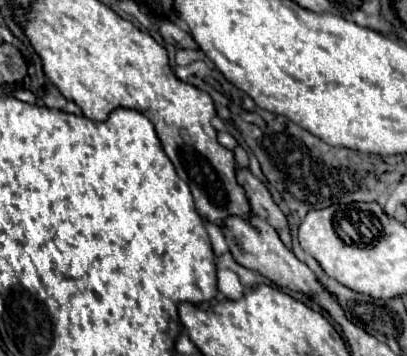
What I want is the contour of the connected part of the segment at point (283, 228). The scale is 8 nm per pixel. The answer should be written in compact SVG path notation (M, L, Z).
M237 168L237 182L239 186L243 186L245 194L247 194L247 200L251 204L251 210L265 218L281 236L283 244L287 248L291 248L291 236L289 236L289 224L287 224L287 218L285 214L279 210L279 206L273 202L269 190L265 188L265 184L255 178L249 168Z

